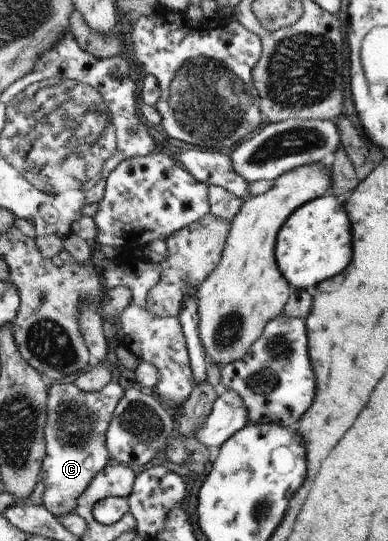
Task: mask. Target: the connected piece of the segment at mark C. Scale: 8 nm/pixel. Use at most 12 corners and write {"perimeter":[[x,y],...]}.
{"perimeter":[[117,382],[47,390],[45,490],[58,520],[111,464]]}

